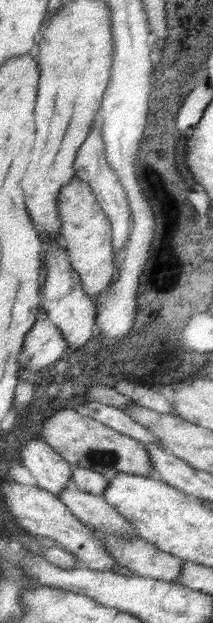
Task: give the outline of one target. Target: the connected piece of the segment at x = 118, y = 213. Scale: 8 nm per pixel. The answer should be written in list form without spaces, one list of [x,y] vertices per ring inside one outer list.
[[[92,122],[92,128],[90,128],[88,138],[84,140],[84,144],[80,146],[80,150],[78,150],[78,154],[76,154],[74,168],[75,176],[78,176],[80,180],[84,180],[86,184],[89,184],[100,208],[102,208],[111,222],[112,250],[114,250],[115,255],[116,252],[120,252],[120,250],[126,246],[126,240],[129,240],[131,233],[131,216],[125,190],[122,188],[122,185],[119,184],[118,176],[114,174],[114,170],[110,168],[110,164],[108,164],[108,160],[106,160],[105,146],[106,144],[104,144],[104,140],[102,140],[101,128],[98,128],[95,122]]]

